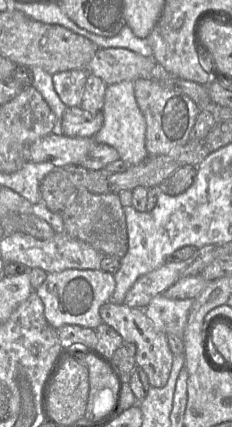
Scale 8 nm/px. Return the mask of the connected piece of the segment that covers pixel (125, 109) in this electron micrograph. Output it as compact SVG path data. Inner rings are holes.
M122 81L106 87L102 108L103 125L93 140L98 144L106 144L117 150L119 159L133 166L141 163L147 156L145 147L146 122L141 113L134 94L134 82Z

